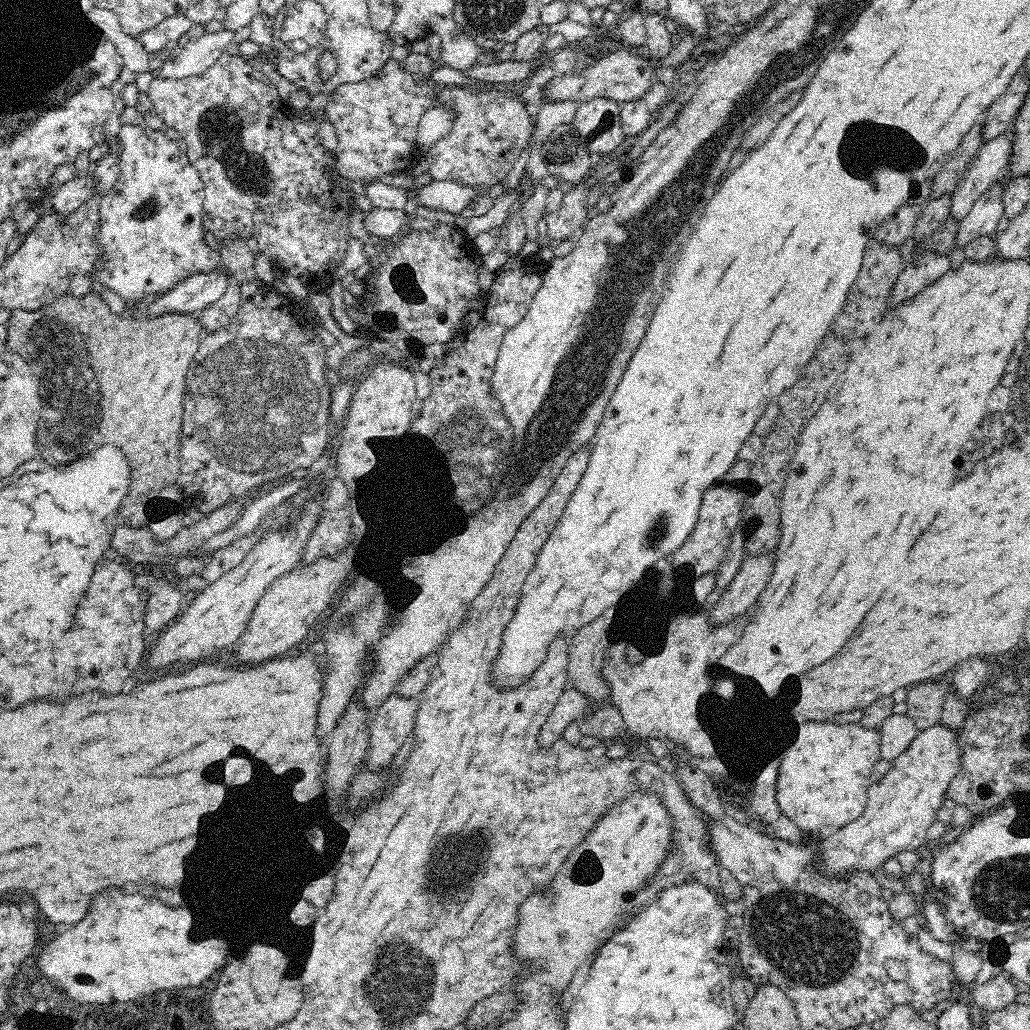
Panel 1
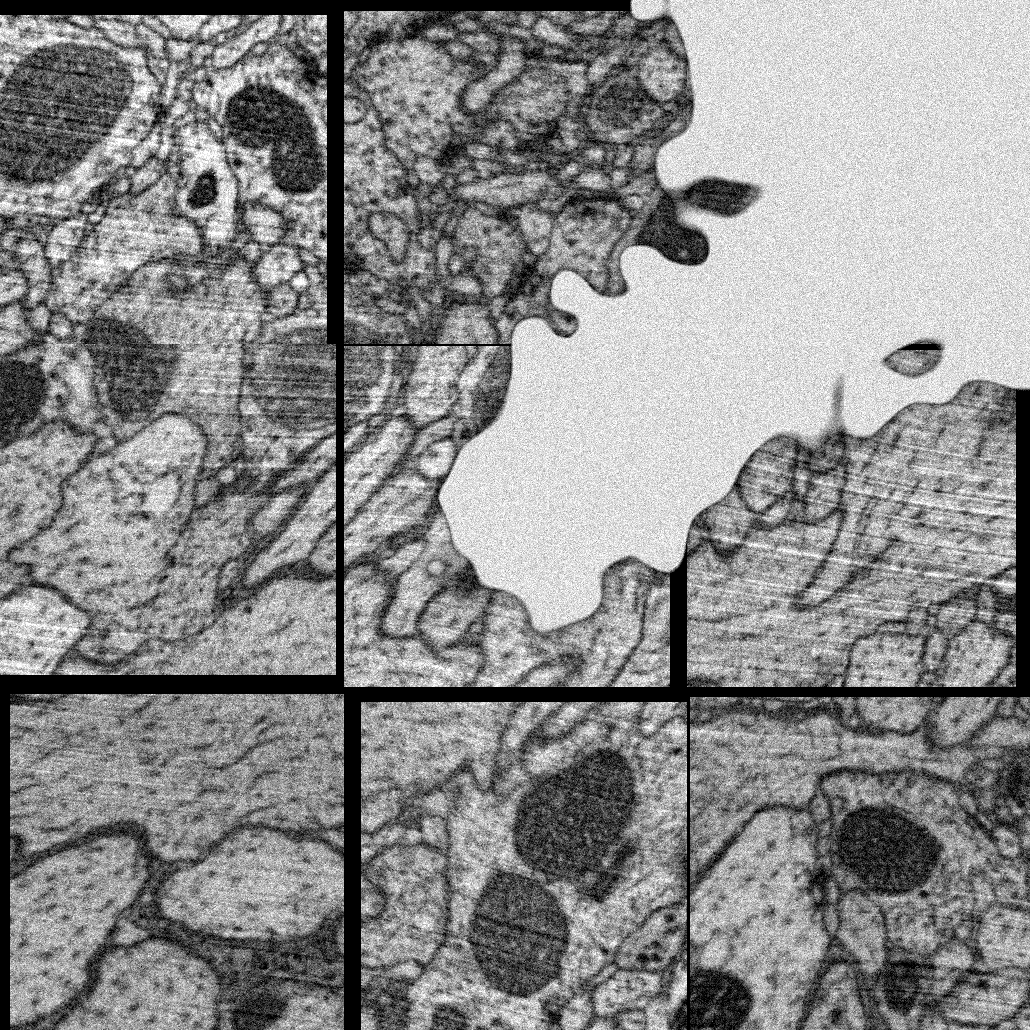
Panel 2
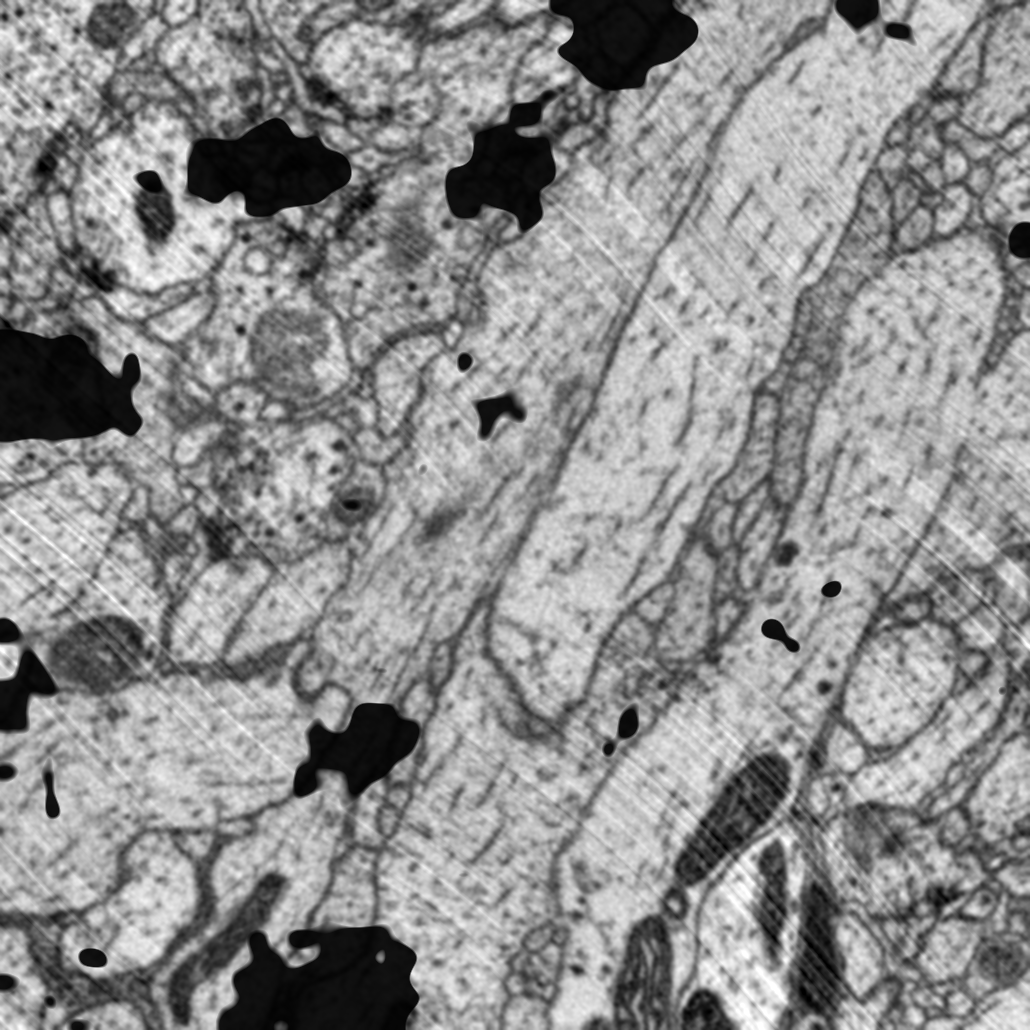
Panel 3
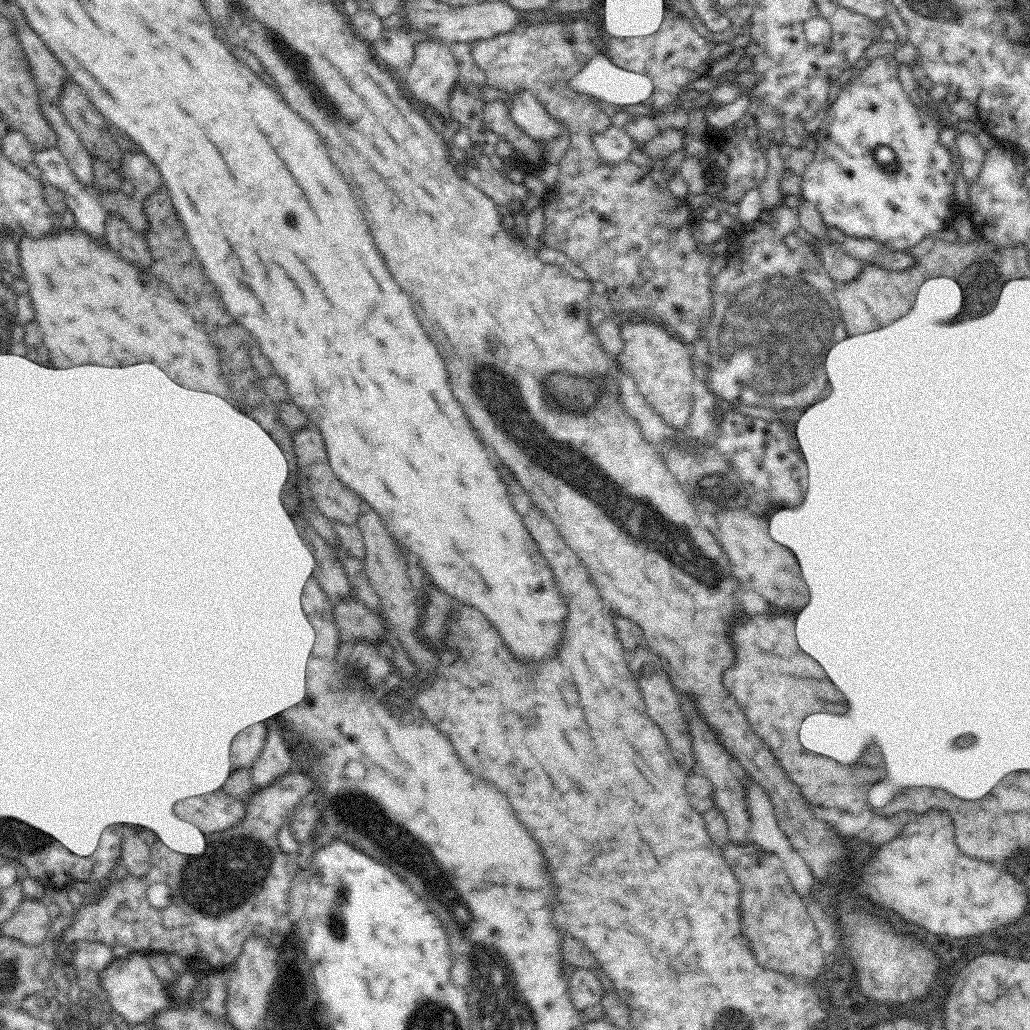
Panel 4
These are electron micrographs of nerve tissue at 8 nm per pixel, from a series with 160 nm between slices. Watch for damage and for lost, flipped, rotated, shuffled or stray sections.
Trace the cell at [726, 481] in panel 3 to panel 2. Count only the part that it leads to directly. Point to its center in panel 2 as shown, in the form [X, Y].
[772, 471]

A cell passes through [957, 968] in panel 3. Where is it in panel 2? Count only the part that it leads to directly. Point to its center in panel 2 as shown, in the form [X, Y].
[1008, 938]

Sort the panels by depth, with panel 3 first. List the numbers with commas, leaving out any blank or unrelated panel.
3, 4, 1, 2

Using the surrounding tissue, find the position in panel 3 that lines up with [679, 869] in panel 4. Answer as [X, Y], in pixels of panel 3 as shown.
[445, 849]

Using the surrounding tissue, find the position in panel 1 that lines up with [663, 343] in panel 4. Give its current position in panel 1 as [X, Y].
[362, 413]

